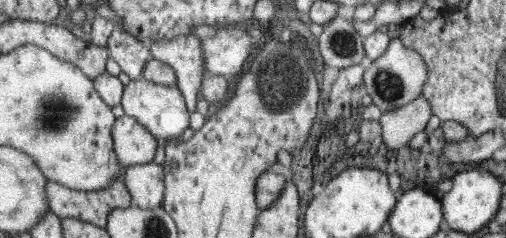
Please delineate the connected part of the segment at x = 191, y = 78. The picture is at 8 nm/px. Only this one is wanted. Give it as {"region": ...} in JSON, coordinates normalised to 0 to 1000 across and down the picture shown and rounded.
{"region":[[[377,139],[326,172],[291,176],[291,189],[298,210],[300,248],[322,256],[346,294],[350,361],[364,382],[374,466],[385,466],[389,391],[405,328],[397,164]]]}

